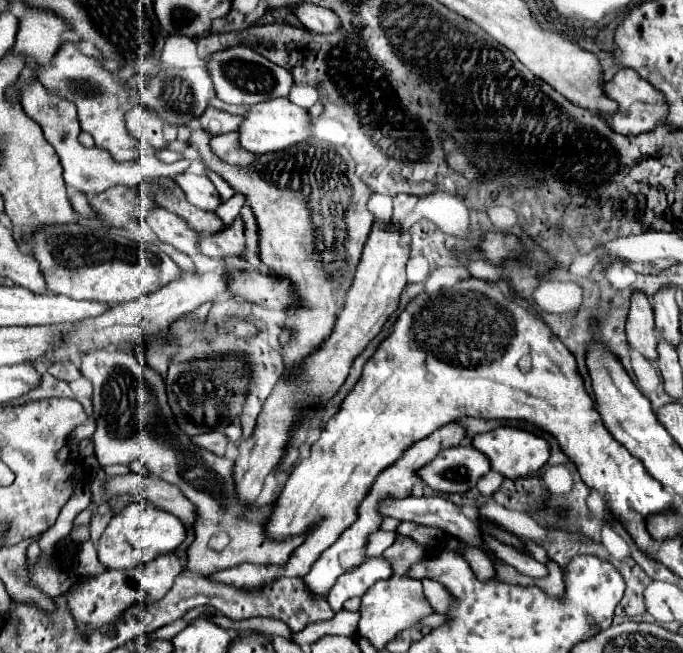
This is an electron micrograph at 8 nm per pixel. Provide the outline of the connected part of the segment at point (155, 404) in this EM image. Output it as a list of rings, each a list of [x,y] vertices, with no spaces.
[[[94,352],[94,354],[90,354],[90,356],[82,356],[80,374],[82,374],[84,378],[88,378],[88,380],[92,382],[92,386],[94,386],[94,418],[96,418],[98,428],[96,428],[96,432],[94,432],[94,436],[92,436],[92,438],[94,438],[96,458],[98,458],[100,468],[106,468],[106,466],[110,466],[110,464],[130,464],[130,460],[144,458],[144,462],[146,462],[146,466],[148,466],[150,474],[154,474],[154,476],[158,476],[158,478],[162,478],[162,480],[168,480],[168,482],[172,482],[172,484],[180,486],[182,494],[184,494],[190,502],[194,502],[194,506],[198,508],[198,510],[196,510],[196,512],[198,512],[198,520],[196,520],[196,538],[194,538],[194,542],[192,542],[192,544],[188,546],[188,550],[186,550],[186,570],[188,570],[188,572],[208,578],[208,576],[212,576],[212,574],[216,574],[216,572],[220,572],[220,570],[226,570],[226,568],[238,566],[238,564],[242,564],[242,562],[250,562],[250,564],[264,564],[264,566],[268,566],[268,564],[272,564],[272,566],[284,566],[284,564],[290,560],[292,552],[294,552],[294,550],[296,550],[296,548],[306,540],[306,538],[304,538],[304,534],[290,536],[290,538],[286,538],[286,540],[272,540],[272,538],[264,532],[264,526],[266,526],[266,522],[268,522],[268,516],[270,516],[270,514],[272,514],[272,510],[274,510],[274,504],[266,504],[266,506],[244,506],[244,504],[238,504],[240,500],[238,500],[238,496],[236,496],[236,488],[234,488],[234,470],[232,470],[232,468],[234,468],[234,464],[232,464],[228,458],[220,458],[220,456],[216,456],[216,454],[212,454],[212,452],[206,452],[206,450],[200,450],[198,446],[192,446],[190,438],[182,434],[182,430],[176,426],[176,420],[172,418],[172,410],[170,410],[168,400],[166,400],[164,380],[160,378],[160,374],[158,374],[158,372],[154,372],[152,368],[148,368],[146,364],[142,364],[134,354],[126,354],[126,352]]]

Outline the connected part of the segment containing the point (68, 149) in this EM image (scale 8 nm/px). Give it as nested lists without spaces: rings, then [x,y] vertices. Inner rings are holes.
[[[32,80],[30,84],[24,86],[22,108],[42,128],[42,134],[44,134],[46,142],[56,150],[56,154],[60,158],[60,164],[64,168],[66,186],[72,188],[72,190],[80,190],[86,196],[100,194],[100,192],[104,192],[112,186],[118,186],[118,184],[128,186],[128,188],[136,188],[140,182],[148,180],[148,178],[162,178],[162,176],[172,178],[172,176],[188,170],[188,166],[190,166],[188,160],[178,160],[174,164],[164,164],[156,156],[140,156],[140,158],[130,160],[130,162],[116,162],[102,148],[84,148],[78,142],[80,124],[78,124],[74,102],[70,102],[70,100],[58,96],[56,92],[48,90],[38,80]],[[140,172],[142,172],[142,178],[140,178]]]

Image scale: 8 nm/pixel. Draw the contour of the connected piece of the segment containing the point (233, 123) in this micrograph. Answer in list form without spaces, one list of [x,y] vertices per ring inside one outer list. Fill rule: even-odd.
[[[208,108],[200,116],[200,122],[204,122],[204,130],[236,130],[236,126],[242,122],[242,116],[230,116],[226,112]]]

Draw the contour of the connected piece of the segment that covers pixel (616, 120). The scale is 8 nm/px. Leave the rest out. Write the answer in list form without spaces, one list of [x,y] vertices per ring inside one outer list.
[[[618,70],[610,82],[604,82],[602,92],[618,102],[616,114],[600,114],[600,118],[618,134],[630,136],[630,134],[650,132],[666,118],[666,106],[664,98],[660,98],[660,92],[656,92],[648,82],[640,80],[634,70]]]

